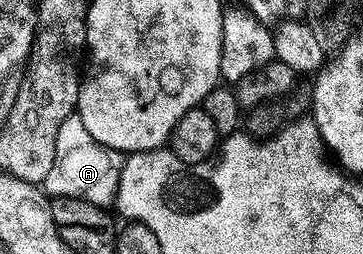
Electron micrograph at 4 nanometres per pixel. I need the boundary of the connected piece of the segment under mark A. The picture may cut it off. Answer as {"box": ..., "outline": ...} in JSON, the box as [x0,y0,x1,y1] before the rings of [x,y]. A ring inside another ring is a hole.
{"box":[44,114,123,209],"outline":[[[72,114],[64,118],[56,134],[54,161],[52,170],[48,170],[48,178],[44,182],[44,191],[50,198],[55,196],[80,198],[84,202],[92,202],[96,206],[109,209],[118,198],[118,183],[123,159],[123,153],[96,142],[96,138],[88,134],[79,116]]]}

